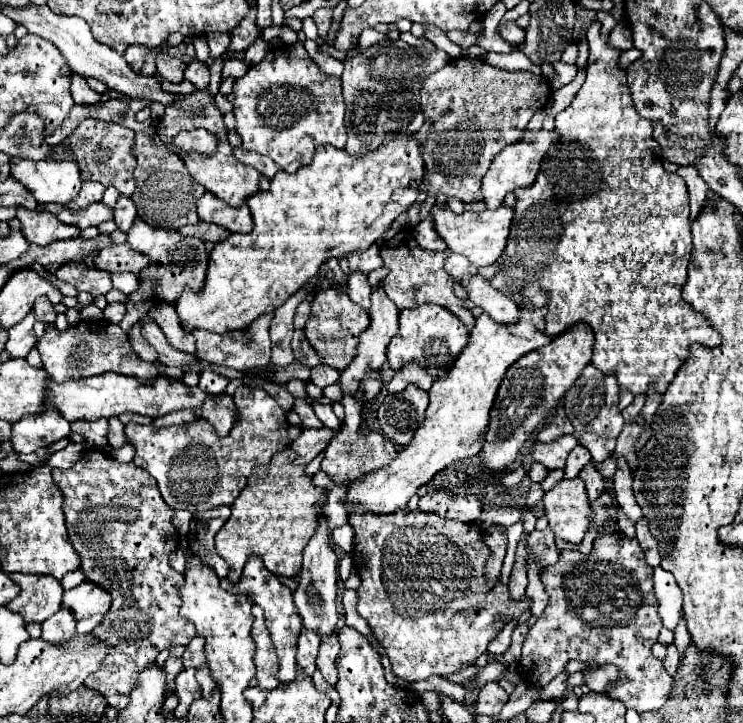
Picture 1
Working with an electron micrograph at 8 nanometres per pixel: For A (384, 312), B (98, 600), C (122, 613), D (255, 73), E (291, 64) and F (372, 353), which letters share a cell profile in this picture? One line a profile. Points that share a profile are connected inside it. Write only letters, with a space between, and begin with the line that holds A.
A F
B
C
D E

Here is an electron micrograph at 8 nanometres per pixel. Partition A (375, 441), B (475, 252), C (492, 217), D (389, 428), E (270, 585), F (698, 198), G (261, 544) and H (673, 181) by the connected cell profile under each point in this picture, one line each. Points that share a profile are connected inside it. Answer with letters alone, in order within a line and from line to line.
A
B C
D
E
F
G
H

